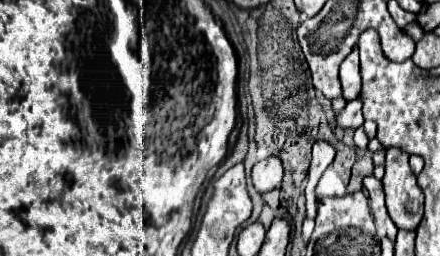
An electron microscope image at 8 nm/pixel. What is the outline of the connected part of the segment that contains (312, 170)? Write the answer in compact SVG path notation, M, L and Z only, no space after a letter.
M315 141L313 145L313 161L309 167L309 183L305 189L307 195L307 217L315 217L317 215L317 195L315 195L315 187L323 175L323 171L333 163L335 159L335 147L327 141Z

